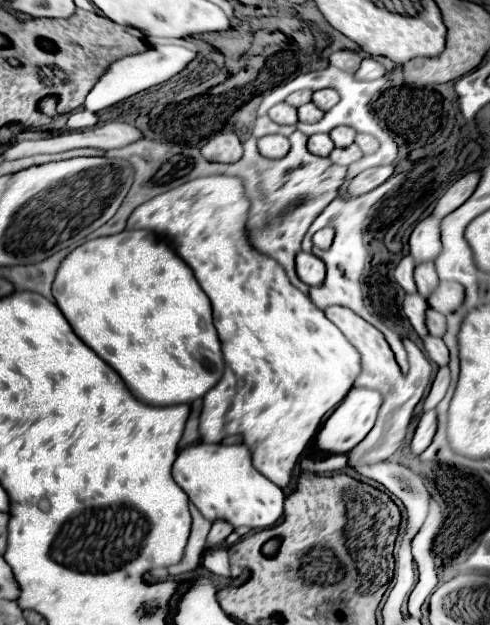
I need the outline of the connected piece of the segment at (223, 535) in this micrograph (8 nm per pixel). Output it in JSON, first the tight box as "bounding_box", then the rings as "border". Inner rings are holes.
{"bounding_box":[207,519,233,549],"border":[[[217,519],[217,521],[213,521],[213,527],[211,527],[211,531],[209,531],[209,537],[207,537],[207,543],[209,543],[209,549],[211,547],[217,547],[217,545],[221,545],[225,539],[227,539],[227,535],[233,531],[233,525],[231,523],[227,523],[227,521],[223,521],[223,519]]]}

